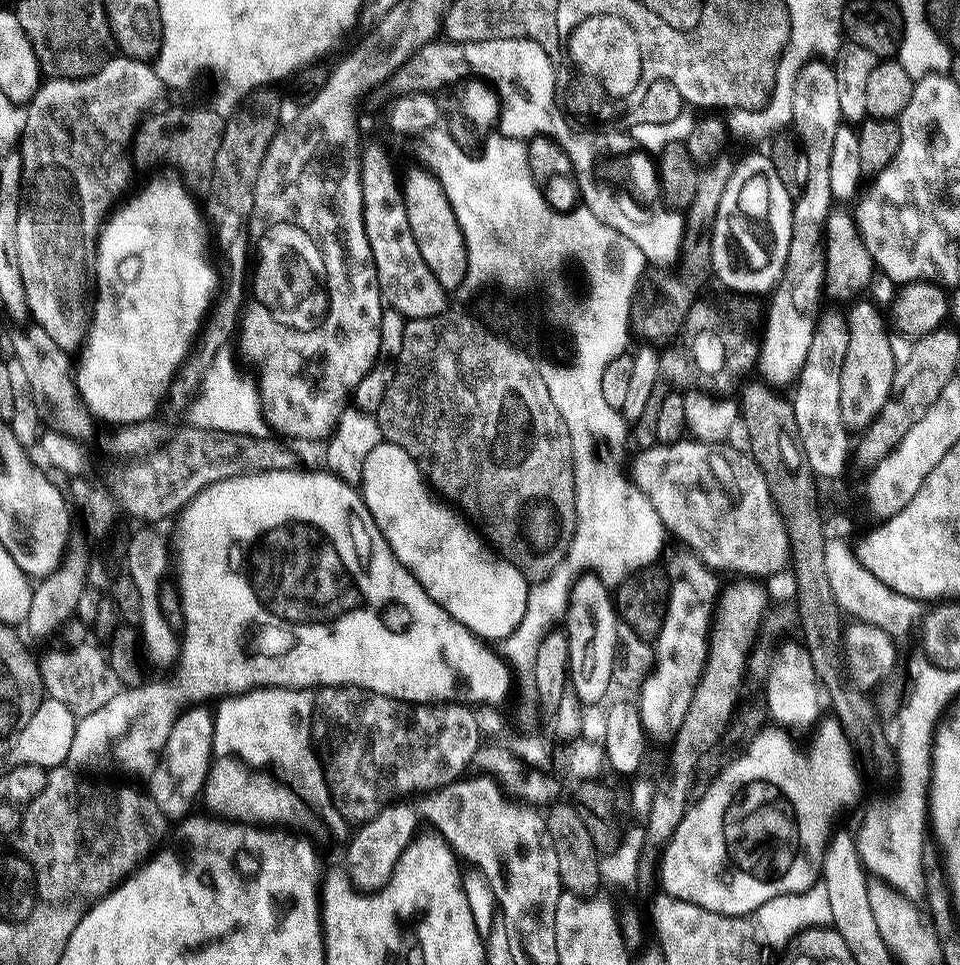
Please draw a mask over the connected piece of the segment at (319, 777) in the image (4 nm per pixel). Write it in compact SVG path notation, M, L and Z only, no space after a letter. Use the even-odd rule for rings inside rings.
M254 688L250 692L233 694L221 699L214 708L212 754L215 759L235 757L241 765L252 768L277 768L284 775L283 783L297 796L308 790L322 790L320 798L330 798L328 781L324 779L325 765L316 757L314 740L314 696L303 688Z

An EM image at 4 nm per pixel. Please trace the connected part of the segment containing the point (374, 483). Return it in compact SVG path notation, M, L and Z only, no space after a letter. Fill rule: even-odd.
M381 442L370 451L364 464L362 495L364 505L370 510L384 540L392 547L393 554L402 566L410 570L422 590L426 590L426 594L430 594L430 598L442 606L442 610L449 612L457 622L469 628L484 642L501 642L519 626L526 614L529 581L509 560L497 555L459 511L437 499L420 473L420 467L412 461L410 454L406 454L406 450Z

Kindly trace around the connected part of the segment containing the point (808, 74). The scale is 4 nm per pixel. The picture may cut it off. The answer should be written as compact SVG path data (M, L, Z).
M813 58L804 64L797 75L794 82L794 98L792 106L792 124L794 129L796 128L795 135L798 137L798 143L803 151L806 162L809 169L808 178L809 181L816 181L818 176L821 183L827 184L829 181L829 175L826 172L830 168L830 152L834 143L834 134L838 130L842 121L840 119L840 111L838 110L838 78L836 77L835 67L827 59Z

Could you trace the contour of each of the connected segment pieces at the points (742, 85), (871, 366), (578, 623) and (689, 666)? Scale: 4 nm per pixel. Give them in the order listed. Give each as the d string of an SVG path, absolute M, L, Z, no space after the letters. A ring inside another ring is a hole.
M783 3L756 4L753 8L740 8L729 16L719 16L716 12L708 12L699 17L691 35L671 28L661 22L646 21L640 28L638 44L641 52L642 79L628 97L631 105L643 102L648 94L646 83L651 76L671 82L673 88L690 104L700 106L702 110L751 110L760 108L772 99L772 87L776 81L776 63L779 62L784 48L790 38L790 18L788 9Z
M871 299L860 300L846 313L848 345L842 362L841 420L849 429L863 430L880 415L882 406L894 391L898 365L892 354L893 337L884 325L884 316ZM893 378L893 380L892 380Z
M593 574L579 576L569 594L566 615L568 638L568 675L577 692L581 705L596 704L608 688L613 687L612 667L616 657L616 625L618 617L614 607L614 596L599 577Z
M685 555L674 557L668 564L666 576L670 583L666 588L664 621L654 641L652 671L642 682L638 693L641 726L649 737L654 736L658 740L671 741L686 718L686 710L690 710L690 702L694 698L697 686L700 685L700 679L704 676L705 668L710 663L710 637L714 632L714 613L717 611L718 597L722 592L722 583L720 584L719 580L721 577L706 567L696 555Z

